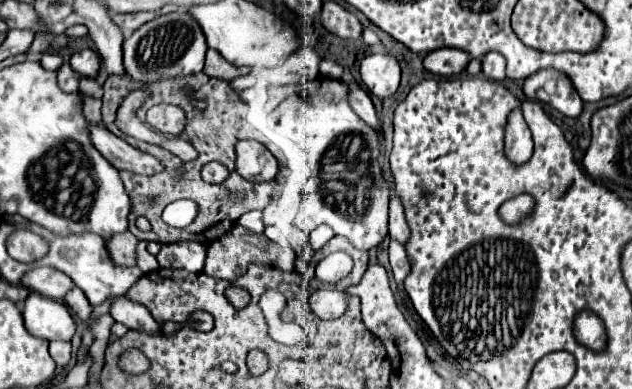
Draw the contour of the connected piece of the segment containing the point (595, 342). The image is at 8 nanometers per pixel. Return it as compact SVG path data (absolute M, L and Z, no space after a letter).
M581 313L575 321L575 335L577 335L577 341L591 347L593 351L601 351L606 345L606 332L603 325L603 321L598 319L595 313Z

